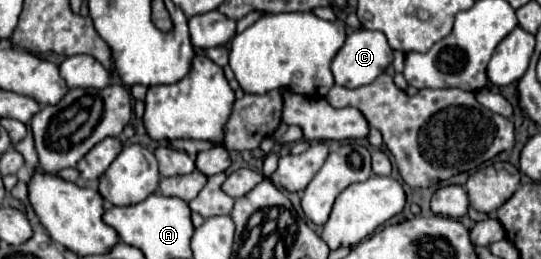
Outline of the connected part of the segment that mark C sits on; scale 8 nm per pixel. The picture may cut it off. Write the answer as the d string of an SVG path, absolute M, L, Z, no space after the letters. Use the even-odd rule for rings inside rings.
M357 29L347 37L345 45L335 55L335 59L331 63L331 73L333 73L337 85L347 87L347 89L357 89L357 87L363 87L363 85L369 85L371 81L375 81L375 77L379 77L379 73L383 73L391 65L391 61L393 61L393 49L389 47L385 33Z

